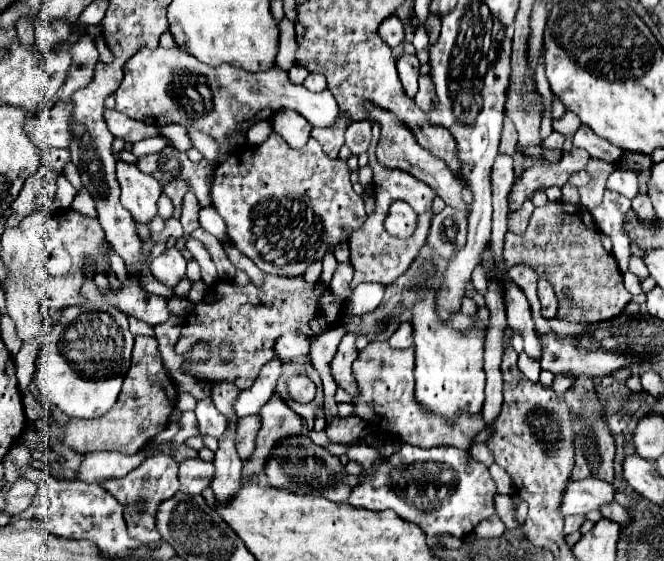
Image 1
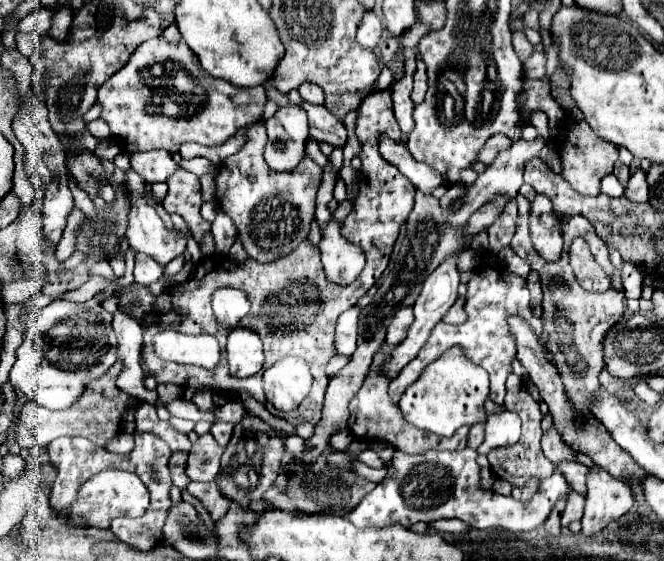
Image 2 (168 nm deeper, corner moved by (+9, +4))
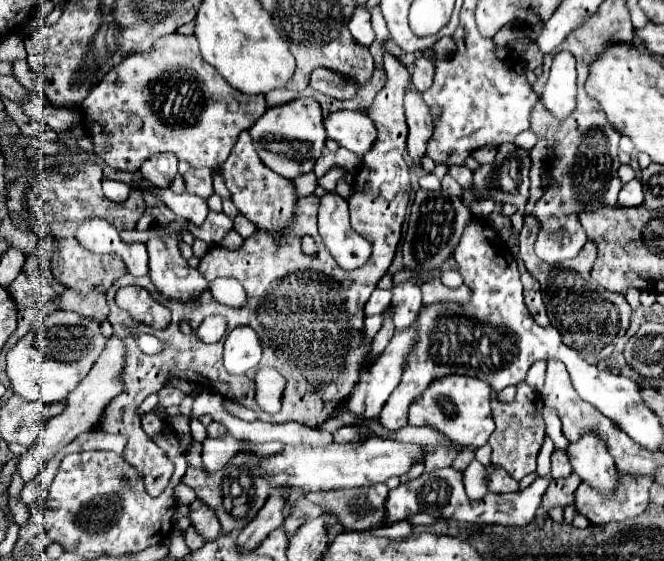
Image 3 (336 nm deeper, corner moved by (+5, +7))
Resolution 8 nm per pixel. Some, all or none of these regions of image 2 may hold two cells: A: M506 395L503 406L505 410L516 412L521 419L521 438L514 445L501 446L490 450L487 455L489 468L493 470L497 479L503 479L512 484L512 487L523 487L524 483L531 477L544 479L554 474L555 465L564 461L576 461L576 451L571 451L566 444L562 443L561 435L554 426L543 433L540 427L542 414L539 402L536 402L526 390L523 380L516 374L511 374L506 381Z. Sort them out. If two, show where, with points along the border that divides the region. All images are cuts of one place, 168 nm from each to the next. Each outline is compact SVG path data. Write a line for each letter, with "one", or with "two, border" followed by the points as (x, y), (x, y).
A: two, border (543, 433), (540, 436), (540, 447), (543, 455), (555, 464)

